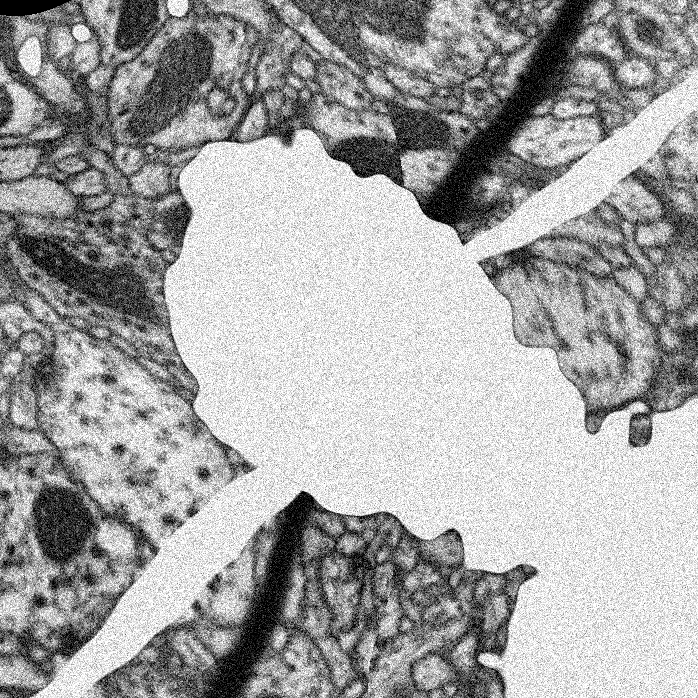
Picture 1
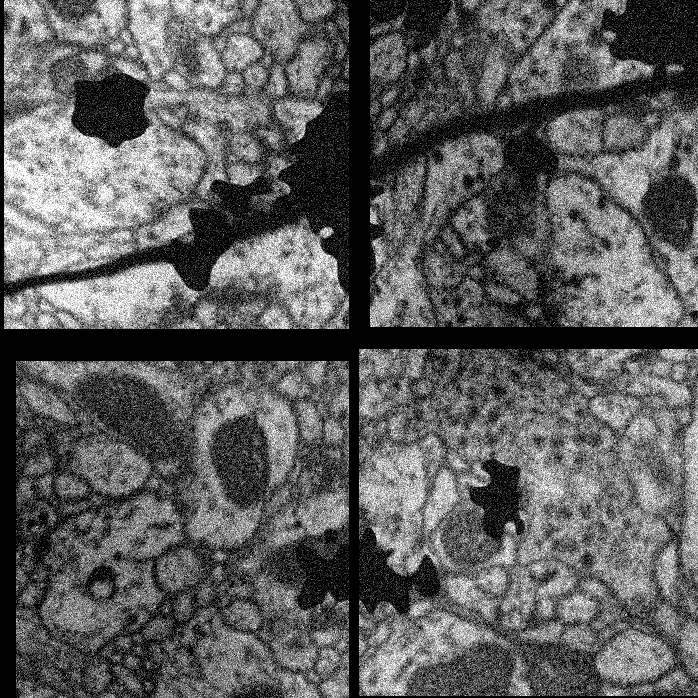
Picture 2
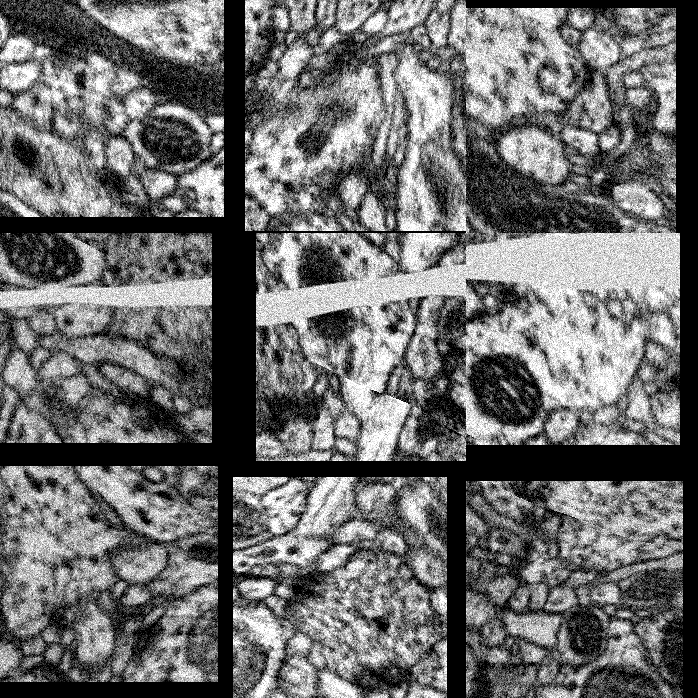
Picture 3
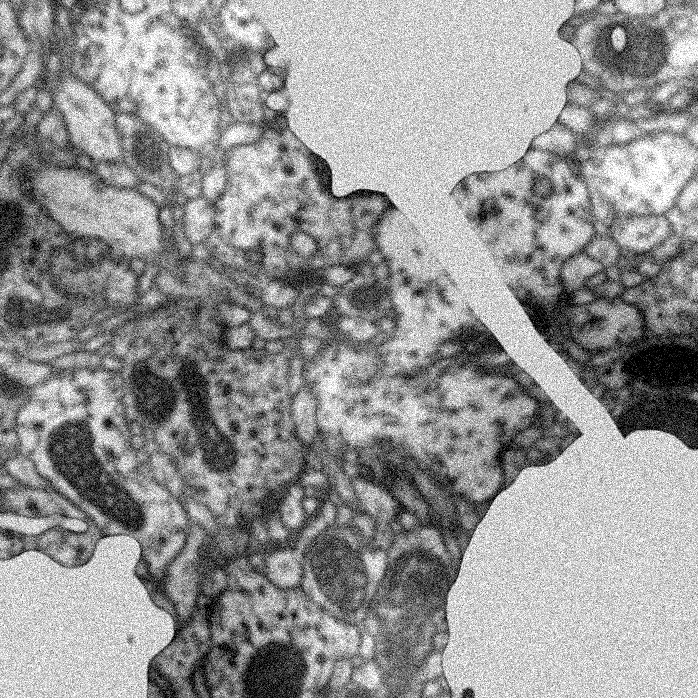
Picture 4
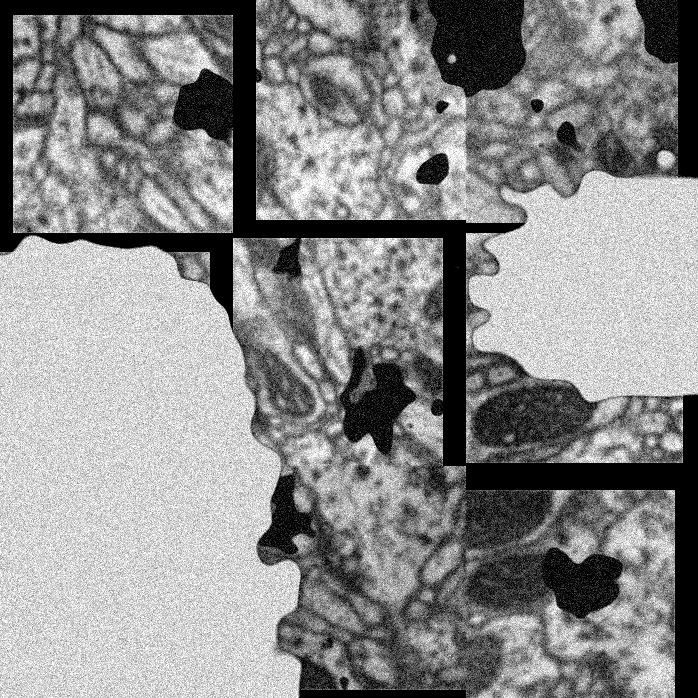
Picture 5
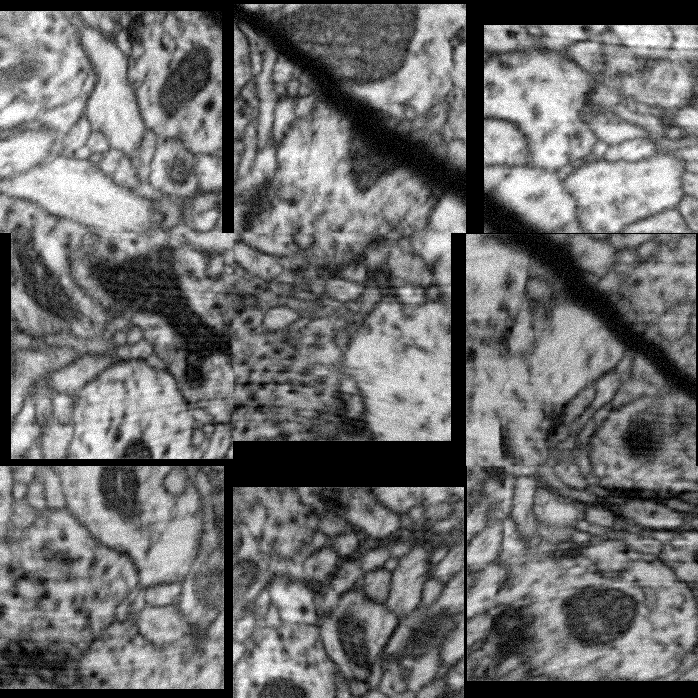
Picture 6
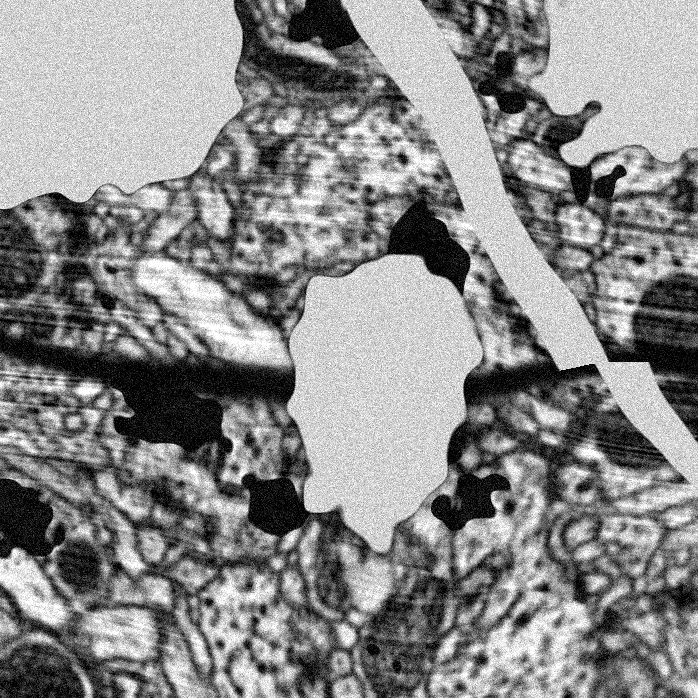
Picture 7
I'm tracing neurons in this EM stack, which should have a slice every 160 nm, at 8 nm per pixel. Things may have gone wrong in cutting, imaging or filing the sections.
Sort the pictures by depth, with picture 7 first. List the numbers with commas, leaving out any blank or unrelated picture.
7, 5, 4, 6, 1, 2, 3

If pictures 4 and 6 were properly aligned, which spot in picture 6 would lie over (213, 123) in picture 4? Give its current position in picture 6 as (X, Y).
(251, 124)

